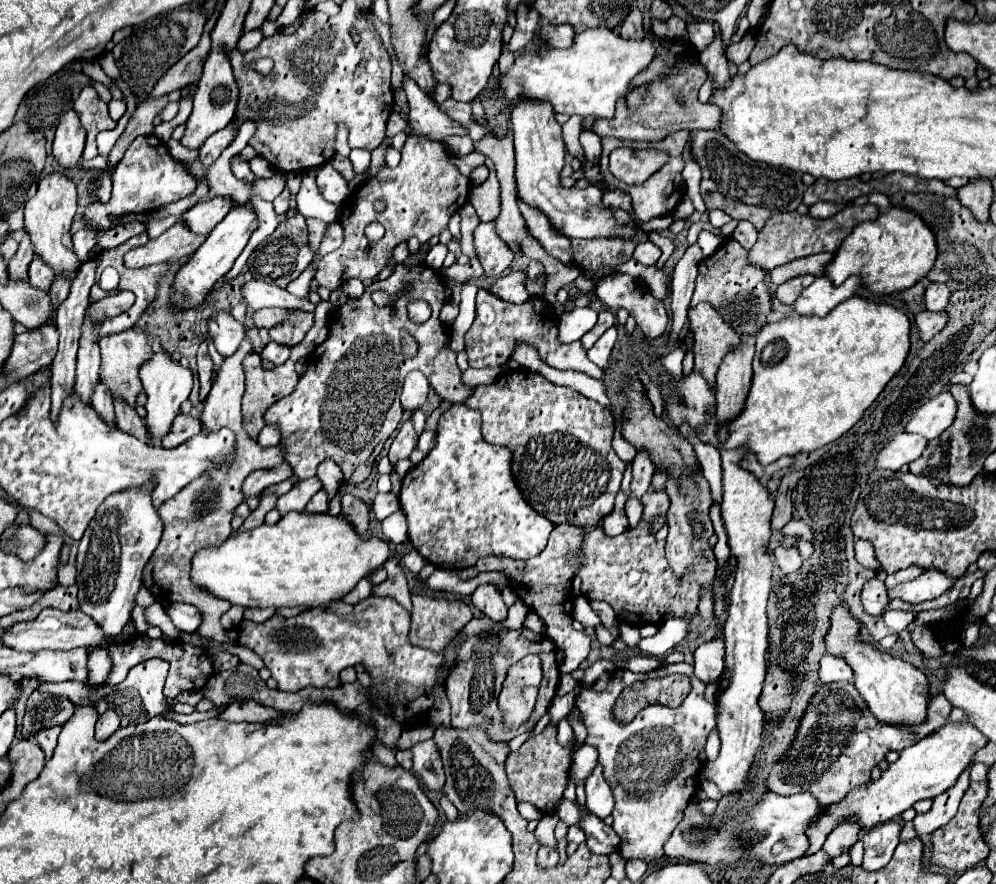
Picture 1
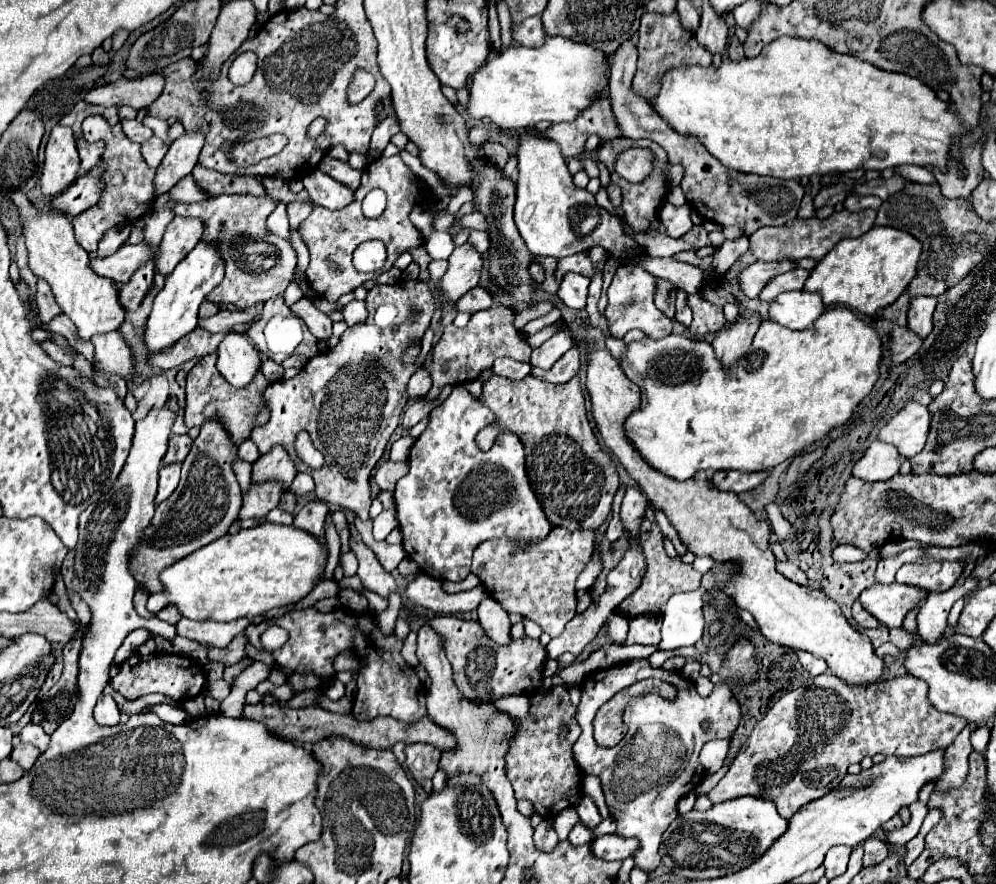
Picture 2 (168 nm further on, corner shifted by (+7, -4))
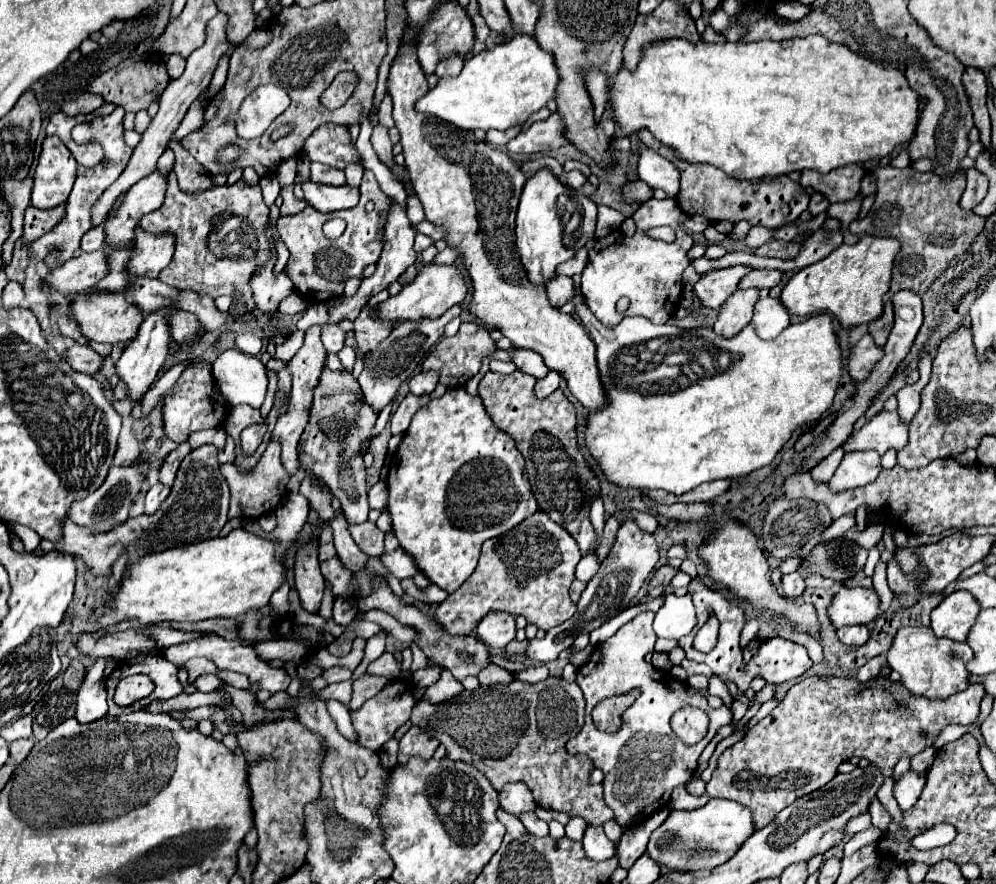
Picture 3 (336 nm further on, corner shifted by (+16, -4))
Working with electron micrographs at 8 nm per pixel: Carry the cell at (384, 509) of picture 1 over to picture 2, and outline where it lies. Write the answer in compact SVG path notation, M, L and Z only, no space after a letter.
M385 509L373 519L373 537L377 541L383 541L391 533L391 529L395 529L395 527L397 527L395 509Z

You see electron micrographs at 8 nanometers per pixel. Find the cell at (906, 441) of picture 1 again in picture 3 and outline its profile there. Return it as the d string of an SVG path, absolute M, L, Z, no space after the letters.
M876 451L846 453L834 477L828 481L828 487L834 493L864 487L866 483L872 483L878 477L880 469L880 455Z

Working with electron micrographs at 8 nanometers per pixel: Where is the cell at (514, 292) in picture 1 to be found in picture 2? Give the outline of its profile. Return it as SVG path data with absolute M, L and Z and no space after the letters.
M475 287L471 291L467 291L459 301L457 301L457 311L467 311L467 313L475 313L481 309L491 309L493 305L497 305L497 297L489 291L485 291L483 287Z

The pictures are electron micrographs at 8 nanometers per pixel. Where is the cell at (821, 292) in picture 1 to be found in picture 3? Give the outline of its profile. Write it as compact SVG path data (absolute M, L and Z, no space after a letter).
M764 297L758 299L750 323L754 325L756 335L760 339L776 339L776 335L780 335L780 331L790 325L790 315L778 299Z

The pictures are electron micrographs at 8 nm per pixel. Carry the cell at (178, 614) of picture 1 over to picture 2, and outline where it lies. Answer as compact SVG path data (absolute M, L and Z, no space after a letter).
M181 617L177 623L177 633L187 639L201 641L209 647L227 647L235 635L239 635L251 621L249 619L237 619L229 623L219 621L191 621L187 617Z

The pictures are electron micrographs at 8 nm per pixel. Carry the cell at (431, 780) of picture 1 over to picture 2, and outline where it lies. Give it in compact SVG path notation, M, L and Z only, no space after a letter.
M415 743L415 745L407 745L405 747L405 767L411 771L413 779L425 789L425 793L431 791L431 779L437 771L437 763L439 763L439 749L433 745L425 745L425 743Z

